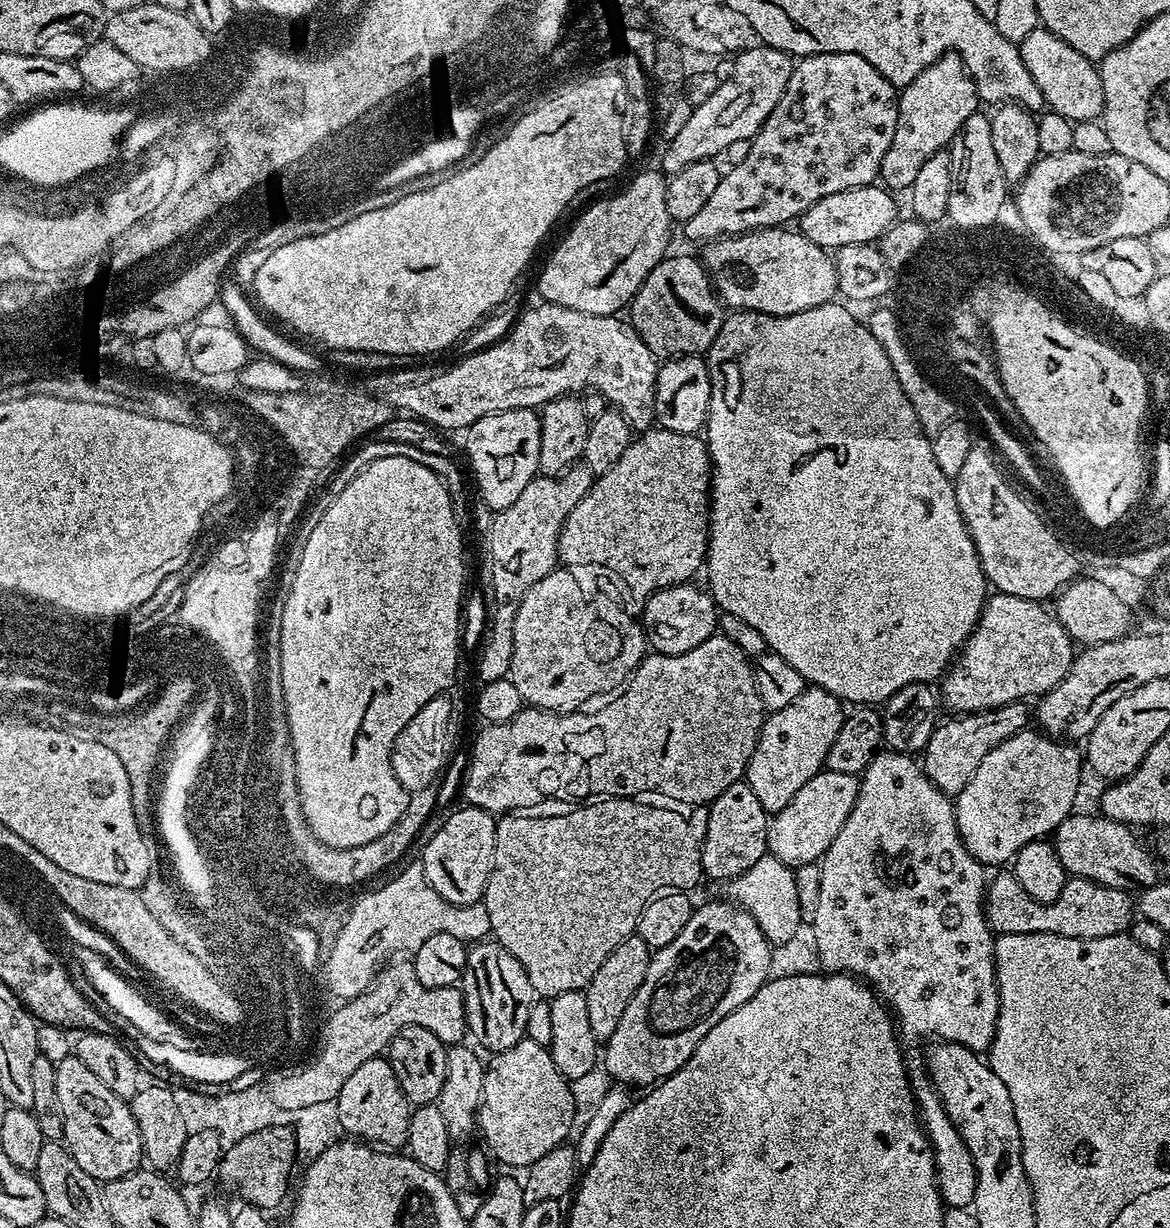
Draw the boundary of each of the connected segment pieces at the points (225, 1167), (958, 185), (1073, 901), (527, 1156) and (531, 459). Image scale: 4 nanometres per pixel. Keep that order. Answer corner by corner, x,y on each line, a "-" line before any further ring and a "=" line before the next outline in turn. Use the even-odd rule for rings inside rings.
268,1127
242,1138
220,1157
218,1180
228,1188
233,1188
241,1196
245,1205
261,1210
276,1208
288,1192
292,1180
292,1167
296,1164
298,1151
296,1133
291,1127
=
977,114
962,122
962,130
954,134
952,143
947,149
950,156
950,194
947,219
955,227
965,230
988,230
1000,216
1004,208
1004,195
1009,195
1010,185
1002,174
1002,165
998,162
998,153
994,151
994,138
990,135
991,119
987,115
=
1000,870
996,877
991,877
984,893
984,916
993,933
1006,934
1062,934
1062,938
1106,938
1119,936
1129,931
1134,919
1134,900
1125,889
1102,886
1093,880
1071,877
1062,886
1062,894
1054,902
1043,904
1034,902
1011,871
=
527,1038
510,1046
510,1050
495,1053
491,1059
484,1070
478,1132
484,1135
483,1143
497,1161
524,1170
569,1139
568,1131
576,1116
573,1085
554,1066
548,1049
=
531,408
506,410
478,418
466,429
468,436
468,460
480,487
484,504
493,513
501,512
506,506
518,502
518,494
530,486
539,473
538,450
540,449
540,413

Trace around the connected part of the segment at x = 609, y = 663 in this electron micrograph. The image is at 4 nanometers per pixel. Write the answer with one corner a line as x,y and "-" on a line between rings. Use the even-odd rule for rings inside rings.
564,566
557,567
556,571
546,574
542,582
534,582
534,586
530,586
520,599
512,627
514,658
510,658
508,671
525,705
561,714
583,709
587,700
603,692
615,693
635,673
650,648
644,635
644,625
637,617
635,620
618,601
600,592
587,592
572,572
575,571

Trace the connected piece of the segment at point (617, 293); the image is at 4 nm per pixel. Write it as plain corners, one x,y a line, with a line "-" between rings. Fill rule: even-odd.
659,171
656,172
638,173
629,182
625,192
590,205
577,218
568,237
553,250
552,257
545,262
544,269
540,272
541,301
603,316
617,315
621,311
619,308
627,309
631,305
636,291
640,289
650,270
654,270
654,266
658,266
669,251
668,239
674,228
674,221
666,210
666,180

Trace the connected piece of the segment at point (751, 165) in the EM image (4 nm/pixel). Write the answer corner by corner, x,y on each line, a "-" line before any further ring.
823,52
817,56
797,59
790,78
786,82
786,90
782,94
782,98
778,98
778,106
774,106
774,110
766,118
764,125
752,137
746,158
738,165
729,167
721,175
718,187
714,189
714,195
710,197
710,202
706,202
706,206
702,206
702,210
698,210
698,214
694,214
694,218
683,221
682,228
684,228
685,234
692,240
707,242
719,240
722,236
739,236
741,232
752,232
756,228
778,228
795,221
810,206
814,206
814,202
818,202
830,194
838,194
842,190
873,183
880,175
882,158
886,158
886,150
890,150
890,142
894,142
894,130
898,130
899,105
900,97
897,85
891,84
886,77
878,74
878,70
874,70
874,66
870,66
870,62
866,62
866,58
862,58
858,54

